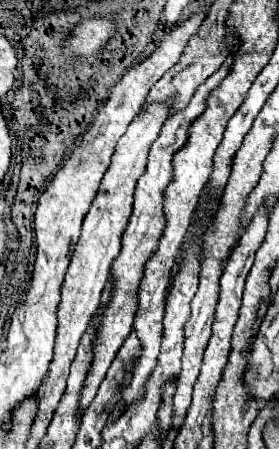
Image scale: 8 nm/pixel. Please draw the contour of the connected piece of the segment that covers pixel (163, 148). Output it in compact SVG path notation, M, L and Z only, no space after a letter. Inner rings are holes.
M233 55L225 59L225 63L219 67L219 71L215 71L205 83L201 83L195 91L195 95L191 97L189 105L181 111L177 111L175 115L171 115L167 119L167 123L163 125L163 131L159 135L159 139L153 143L151 151L149 151L149 161L147 161L147 171L143 173L143 177L137 183L135 189L135 205L133 205L133 215L131 215L131 223L127 225L127 231L123 235L123 247L119 257L115 259L113 267L111 267L111 279L115 283L113 289L113 297L111 303L103 315L101 327L99 327L99 335L95 339L95 359L91 363L91 371L87 375L87 383L83 387L83 395L81 395L81 411L87 409L87 405L91 403L91 399L97 395L97 389L101 385L101 381L105 379L107 369L111 367L111 361L115 359L119 347L123 345L123 339L127 339L127 335L131 333L133 327L133 319L135 319L135 311L137 311L137 291L139 291L139 281L143 279L143 269L145 263L153 257L153 253L159 247L159 239L165 231L165 213L163 213L163 193L167 189L167 185L173 181L173 155L175 151L183 149L183 145L189 139L189 127L191 123L207 109L207 97L211 95L213 89L217 89L221 85L221 81L229 75L233 65Z

